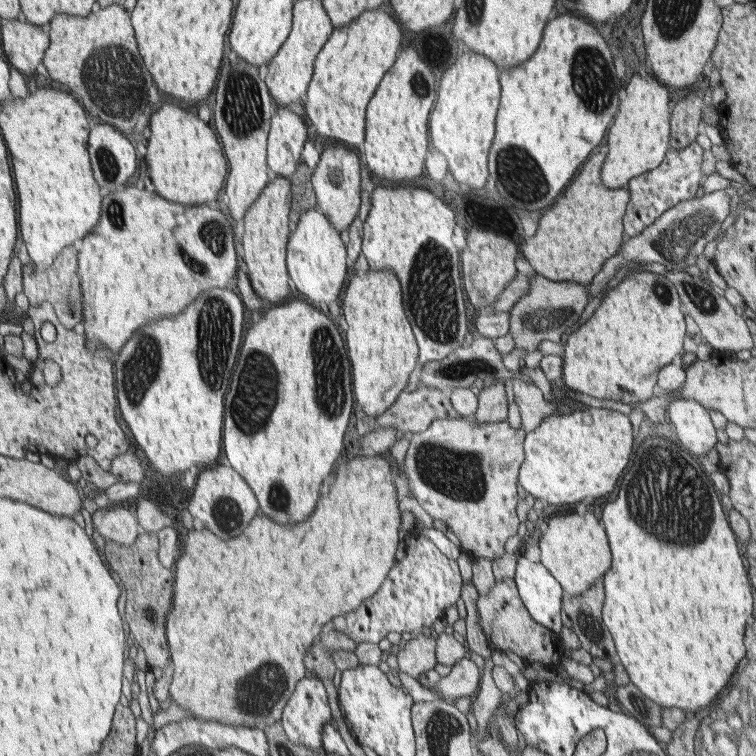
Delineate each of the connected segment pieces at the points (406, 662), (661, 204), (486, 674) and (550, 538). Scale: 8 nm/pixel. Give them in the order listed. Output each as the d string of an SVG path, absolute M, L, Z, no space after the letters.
M423 632L410 639L397 654L400 672L418 679L437 664L436 633Z
M697 141L690 143L682 150L670 149L666 154L665 161L650 170L643 176L630 180L628 190L630 190L631 202L624 215L626 234L630 237L642 234L648 226L654 224L666 210L670 210L679 202L696 197L696 192L700 188L702 180L702 154L704 150L700 148Z
M491 659L484 660L485 667L481 671L480 684L476 694L474 694L471 704L471 714L478 722L480 736L487 736L487 724L493 718L496 709L500 707L502 701L502 692L498 690L492 678L492 670L495 666Z
M593 512L572 513L566 516L554 514L547 522L548 529L540 537L540 563L549 568L568 595L581 595L609 572L613 562L613 548L610 546L609 534L606 534L606 528L602 526L602 518L598 518L598 514Z

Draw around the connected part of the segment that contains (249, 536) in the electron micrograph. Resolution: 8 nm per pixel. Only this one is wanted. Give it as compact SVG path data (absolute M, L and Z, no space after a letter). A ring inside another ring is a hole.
M380 455L346 458L338 466L336 482L330 486L328 494L323 494L319 498L322 506L318 506L318 514L314 514L310 522L302 522L296 526L278 526L270 518L262 516L258 518L258 522L254 522L254 526L249 526L241 536L231 540L222 540L207 528L200 531L196 529L187 531L182 542L180 558L176 561L174 568L177 574L177 581L174 583L174 608L170 611L170 618L167 618L166 623L166 642L170 652L170 664L173 667L173 681L170 685L172 701L174 700L178 706L193 714L197 719L216 721L225 725L263 729L281 720L290 695L297 689L298 681L306 676L302 658L312 646L312 640L320 634L322 626L342 614L356 611L363 601L372 597L384 584L385 578L394 568L394 563L399 561L404 551L403 543L406 542L406 534L402 534L403 498L398 496L396 482L394 466ZM240 672L246 674L244 680L240 680Z

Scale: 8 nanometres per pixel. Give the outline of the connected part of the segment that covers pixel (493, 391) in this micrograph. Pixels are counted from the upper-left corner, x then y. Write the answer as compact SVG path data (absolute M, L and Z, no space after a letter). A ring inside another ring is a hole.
M501 381L478 392L478 408L470 418L479 423L502 422L508 416L508 396L505 394L505 386Z

